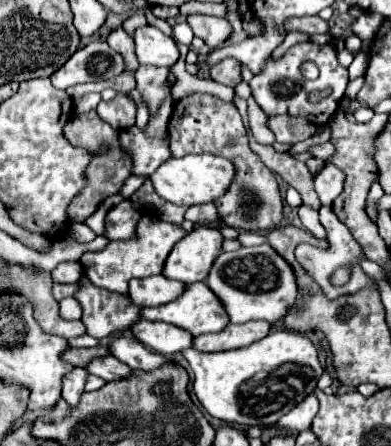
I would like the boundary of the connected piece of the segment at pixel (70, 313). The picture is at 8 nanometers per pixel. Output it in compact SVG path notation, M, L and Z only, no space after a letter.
M65 297L59 301L59 315L63 319L81 319L81 305L73 297Z

